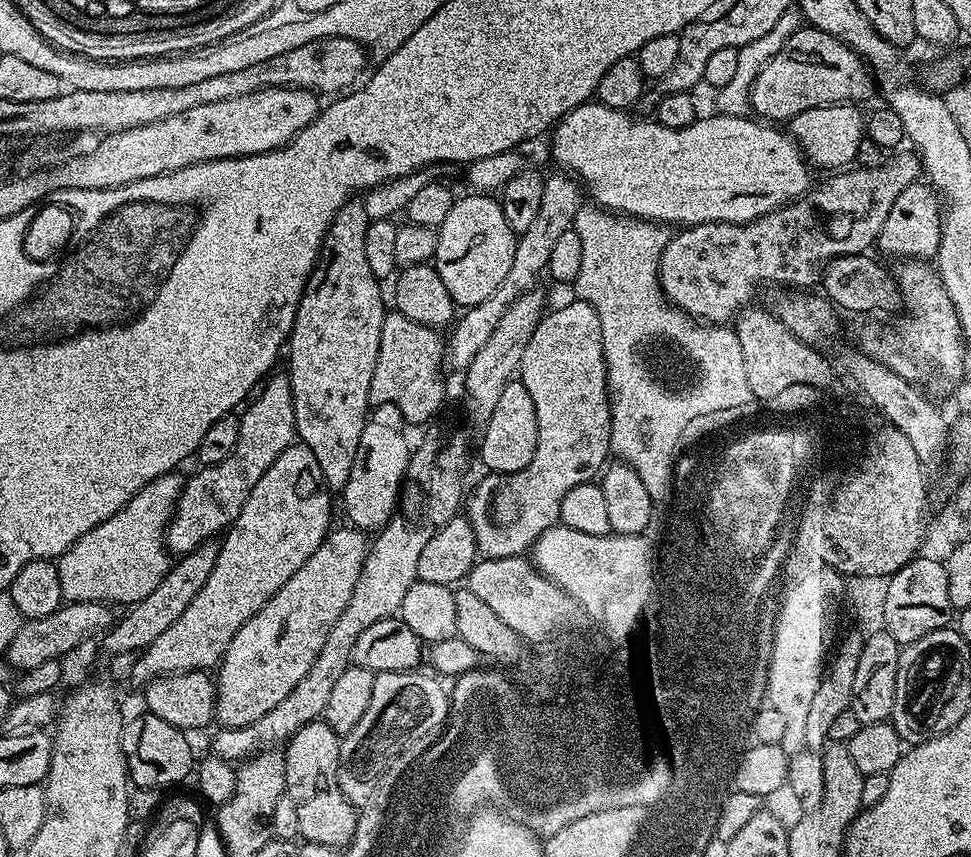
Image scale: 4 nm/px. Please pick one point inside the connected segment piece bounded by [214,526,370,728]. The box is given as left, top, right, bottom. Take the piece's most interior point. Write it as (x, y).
(265, 660)

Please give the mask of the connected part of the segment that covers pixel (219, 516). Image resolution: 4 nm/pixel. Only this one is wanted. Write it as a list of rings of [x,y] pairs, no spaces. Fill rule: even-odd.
[[[287,374],[276,375],[269,375],[263,381],[259,389],[260,397],[258,392],[255,399],[243,409],[238,446],[234,446],[230,458],[201,467],[201,472],[185,479],[184,489],[168,523],[166,547],[169,553],[181,557],[208,540],[216,540],[236,521],[242,506],[246,506],[246,498],[250,498],[250,490],[254,490],[262,474],[274,466],[278,454],[282,454],[282,450],[289,448],[297,439],[292,383]]]

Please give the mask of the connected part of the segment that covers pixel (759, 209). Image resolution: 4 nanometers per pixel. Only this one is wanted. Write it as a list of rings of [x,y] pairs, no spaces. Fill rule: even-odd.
[[[589,102],[567,112],[555,125],[551,133],[552,156],[563,171],[583,185],[591,203],[605,212],[665,226],[706,222],[749,224],[751,220],[797,200],[814,184],[808,173],[810,165],[791,135],[787,131],[779,132],[776,129],[779,127],[765,126],[750,119],[747,115],[717,114],[705,120],[696,119],[685,128],[667,128],[655,119],[635,120],[627,111]]]

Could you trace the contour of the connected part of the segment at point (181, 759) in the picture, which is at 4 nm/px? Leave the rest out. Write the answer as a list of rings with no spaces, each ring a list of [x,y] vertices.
[[[151,714],[136,716],[123,725],[120,733],[120,745],[124,751],[124,765],[128,767],[128,778],[140,788],[168,788],[171,784],[180,784],[194,772],[192,744],[179,728],[162,722],[162,718]]]

